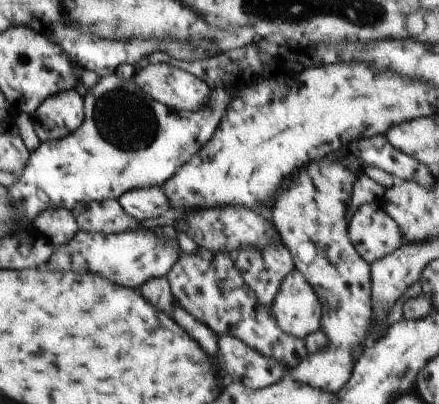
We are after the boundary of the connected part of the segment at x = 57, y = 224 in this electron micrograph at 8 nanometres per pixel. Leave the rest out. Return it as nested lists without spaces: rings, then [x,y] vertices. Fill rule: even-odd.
[[[63,207],[41,211],[35,227],[53,246],[67,243],[80,230],[72,210]]]

